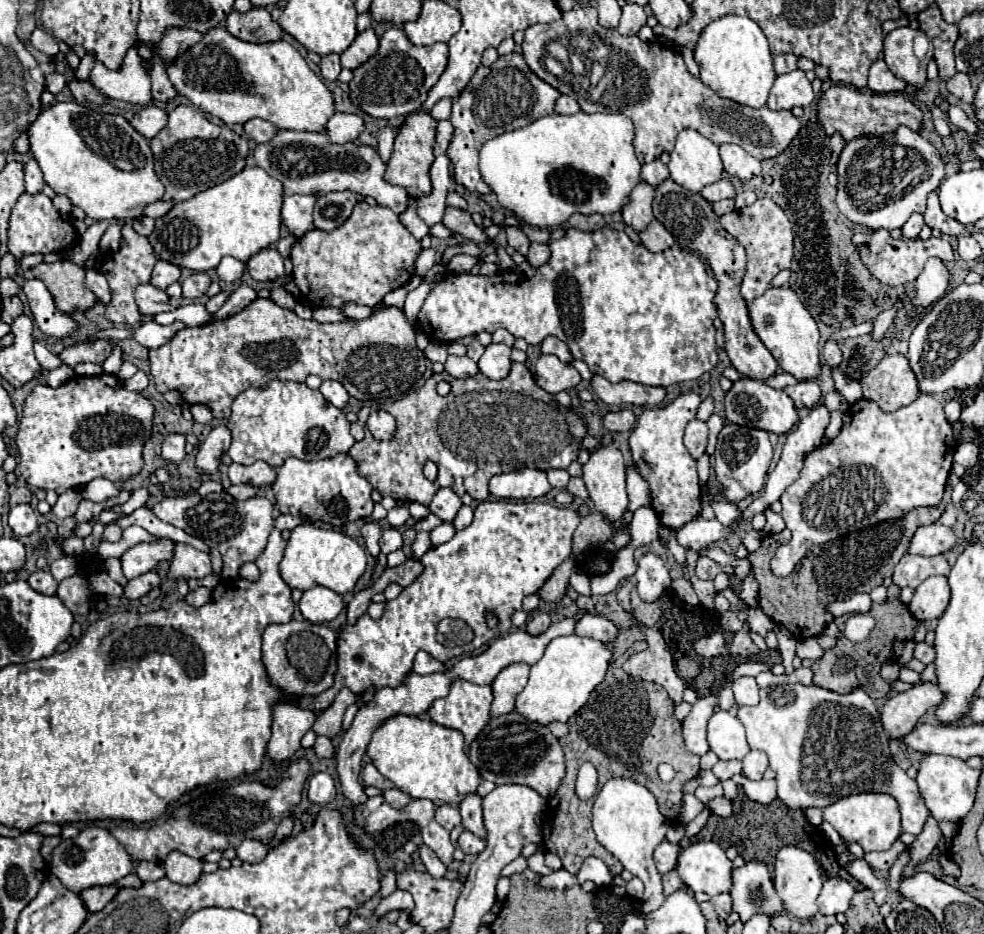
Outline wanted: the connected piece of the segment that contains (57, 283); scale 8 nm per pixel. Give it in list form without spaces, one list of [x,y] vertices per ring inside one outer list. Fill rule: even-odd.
[[[58,260],[54,264],[38,264],[30,268],[24,278],[40,278],[50,290],[54,304],[60,312],[86,312],[96,304],[96,296],[84,288],[84,268],[70,260]]]

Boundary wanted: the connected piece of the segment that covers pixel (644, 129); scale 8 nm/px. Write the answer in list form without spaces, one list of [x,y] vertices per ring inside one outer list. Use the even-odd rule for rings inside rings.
[[[592,6],[574,8],[562,13],[562,18],[550,24],[534,24],[524,32],[522,54],[530,70],[554,86],[558,92],[572,96],[582,112],[622,112],[626,114],[634,128],[634,148],[640,164],[648,164],[660,158],[664,152],[672,152],[674,140],[680,130],[692,128],[704,134],[714,144],[738,144],[748,154],[758,160],[774,158],[782,154],[788,144],[800,132],[800,120],[788,110],[770,110],[770,108],[746,108],[728,98],[718,96],[708,86],[704,86],[696,76],[692,76],[682,60],[682,54],[662,42],[642,42],[638,36],[622,36],[616,30],[606,30],[598,23],[598,13]],[[584,32],[588,35],[596,34],[604,44],[614,48],[614,56],[610,62],[612,76],[606,76],[604,92],[600,94],[600,86],[590,86],[590,82],[582,82],[582,76],[576,74],[574,80],[562,82],[558,76],[550,74],[544,66],[546,58],[546,42],[558,40],[564,34]]]

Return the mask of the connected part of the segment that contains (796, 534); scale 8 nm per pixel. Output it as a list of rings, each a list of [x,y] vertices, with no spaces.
[[[920,394],[912,404],[894,412],[882,412],[870,400],[854,402],[844,414],[842,432],[830,444],[816,448],[804,458],[798,480],[790,484],[780,498],[782,518],[786,528],[792,532],[792,540],[778,548],[776,556],[772,558],[772,572],[776,576],[788,576],[814,544],[830,542],[842,534],[878,524],[882,520],[900,518],[908,510],[920,506],[938,504],[944,496],[954,450],[956,440],[952,426],[944,416],[944,406],[934,396]]]

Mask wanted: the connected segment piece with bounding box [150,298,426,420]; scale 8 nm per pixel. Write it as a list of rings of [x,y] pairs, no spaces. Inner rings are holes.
[[[256,298],[242,312],[226,318],[214,320],[204,326],[184,328],[160,348],[150,350],[150,372],[154,376],[158,392],[178,390],[188,404],[204,404],[212,410],[216,420],[228,420],[230,406],[240,392],[250,386],[257,386],[268,380],[294,380],[304,382],[310,374],[322,380],[346,380],[346,390],[358,400],[384,400],[392,396],[402,396],[416,386],[426,370],[426,356],[418,350],[414,340],[414,328],[406,320],[400,308],[386,308],[378,304],[374,314],[366,320],[350,320],[338,324],[320,324],[316,320],[302,320],[292,310],[280,308],[270,298]]]

